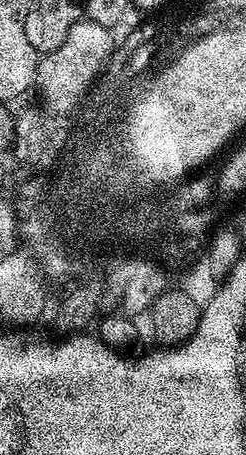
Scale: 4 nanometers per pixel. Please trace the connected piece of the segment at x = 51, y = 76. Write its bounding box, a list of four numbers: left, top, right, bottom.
[34,21,115,116]

